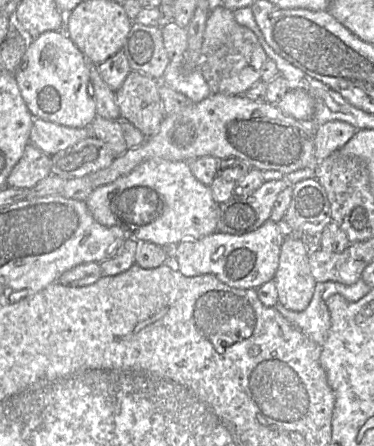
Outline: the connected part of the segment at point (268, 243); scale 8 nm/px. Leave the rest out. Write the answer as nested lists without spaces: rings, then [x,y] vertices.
[[[267,220],[258,229],[244,234],[214,232],[198,239],[186,239],[172,248],[170,261],[185,276],[213,274],[223,283],[239,289],[257,289],[272,280],[279,266],[281,245],[287,235],[292,234],[280,222]]]

